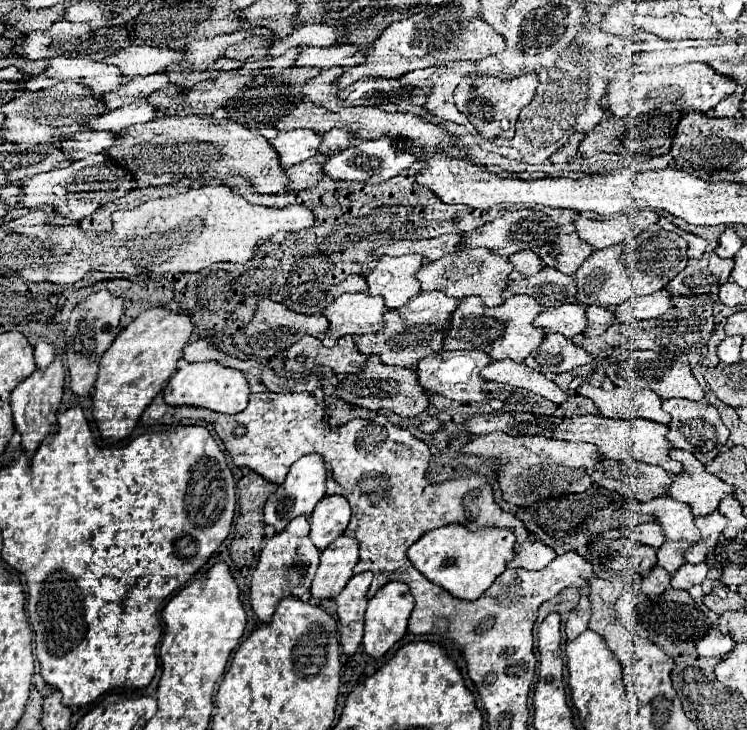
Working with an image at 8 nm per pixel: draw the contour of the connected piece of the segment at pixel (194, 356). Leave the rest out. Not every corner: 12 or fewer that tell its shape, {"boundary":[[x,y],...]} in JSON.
{"boundary":[[200,339],[184,347],[182,359],[218,361],[220,365],[262,365],[224,355],[212,339]]}

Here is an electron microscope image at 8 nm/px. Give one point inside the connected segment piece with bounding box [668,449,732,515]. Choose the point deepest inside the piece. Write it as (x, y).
(702, 491)

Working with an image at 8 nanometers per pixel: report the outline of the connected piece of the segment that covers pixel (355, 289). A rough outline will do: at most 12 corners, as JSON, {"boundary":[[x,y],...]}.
{"boundary":[[350,275],[338,285],[338,293],[366,291],[366,281],[360,275]]}

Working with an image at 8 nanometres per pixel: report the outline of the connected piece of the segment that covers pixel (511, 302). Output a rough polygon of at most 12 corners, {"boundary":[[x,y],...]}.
{"boundary":[[512,295],[498,307],[466,297],[442,351],[478,349],[522,363],[544,341],[540,305]]}

